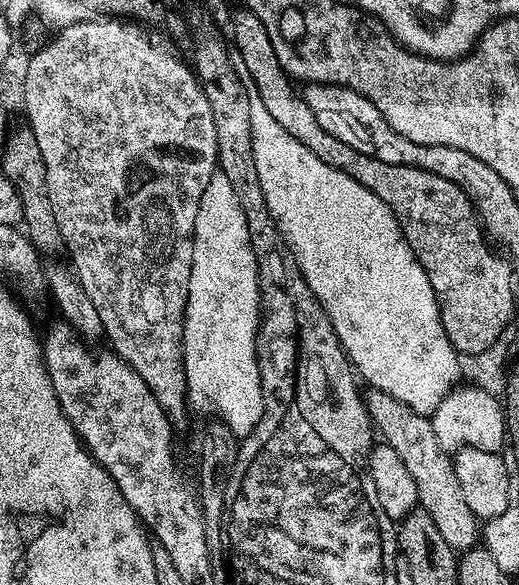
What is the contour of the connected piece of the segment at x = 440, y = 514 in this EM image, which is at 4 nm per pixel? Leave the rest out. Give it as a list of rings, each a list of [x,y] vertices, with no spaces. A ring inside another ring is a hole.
[[[371,389],[369,393],[370,395],[365,395],[364,401],[370,421],[381,441],[396,448],[412,480],[416,480],[418,506],[426,510],[428,516],[432,516],[432,524],[436,524],[440,536],[444,536],[446,543],[455,552],[471,549],[480,538],[480,520],[474,515],[472,508],[464,504],[464,492],[460,492],[460,480],[456,480],[451,455],[444,448],[440,448],[440,440],[436,440],[436,432],[429,417],[384,392]],[[476,540],[477,542],[474,542]]]

